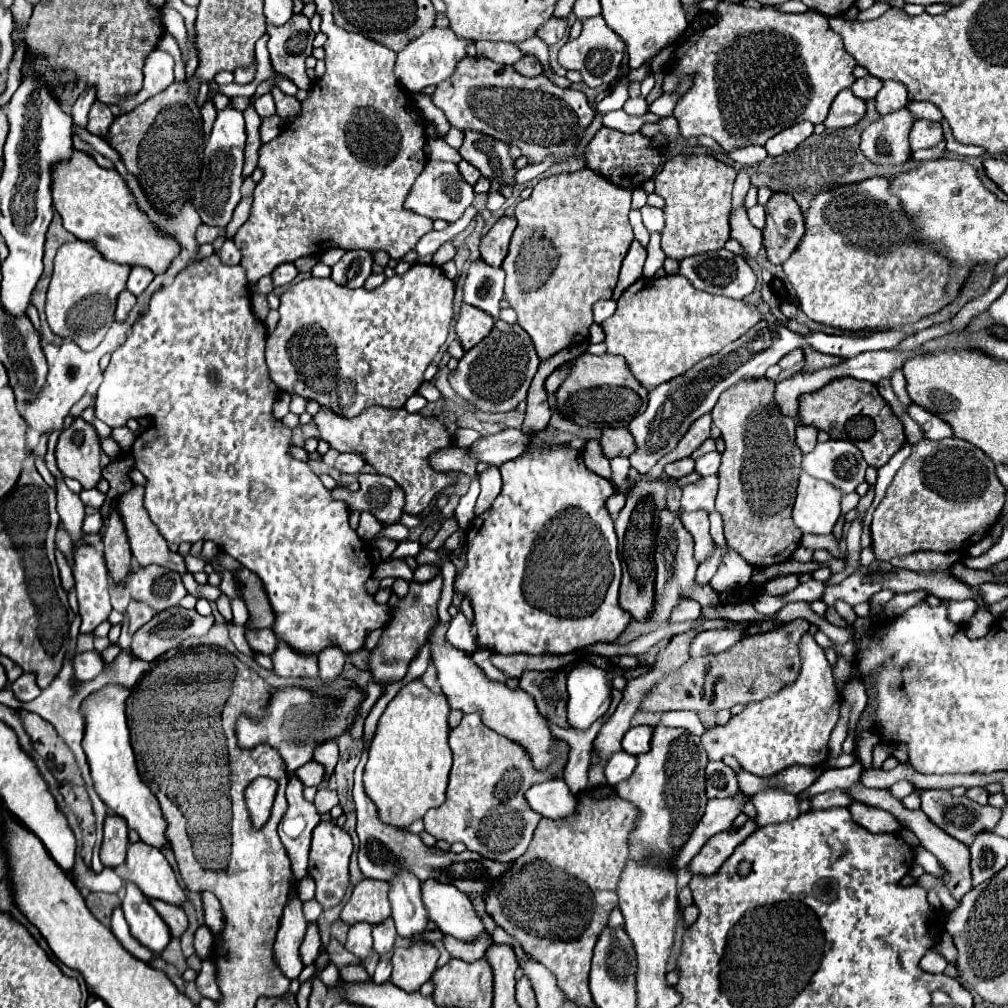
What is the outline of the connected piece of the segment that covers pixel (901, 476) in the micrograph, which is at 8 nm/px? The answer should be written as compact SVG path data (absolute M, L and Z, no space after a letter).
M921 439L897 471L885 497L875 507L871 531L879 561L913 551L965 551L979 543L999 519L1007 489L995 473L993 461L963 439Z

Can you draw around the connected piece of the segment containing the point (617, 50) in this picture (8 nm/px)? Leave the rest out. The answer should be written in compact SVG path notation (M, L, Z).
M591 17L583 21L583 31L575 41L567 41L561 51L559 51L559 63L565 69L575 69L583 75L583 83L589 87L601 87L601 85L611 85L617 75L619 75L619 65L621 57L625 53L625 43L603 23L603 17Z

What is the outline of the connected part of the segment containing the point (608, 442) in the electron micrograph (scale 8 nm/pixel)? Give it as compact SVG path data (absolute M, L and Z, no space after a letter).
M605 427L603 429L603 437L601 437L601 445L603 445L603 453L613 459L613 457L631 457L631 451L635 451L635 441L631 439L631 433L627 431L627 427Z

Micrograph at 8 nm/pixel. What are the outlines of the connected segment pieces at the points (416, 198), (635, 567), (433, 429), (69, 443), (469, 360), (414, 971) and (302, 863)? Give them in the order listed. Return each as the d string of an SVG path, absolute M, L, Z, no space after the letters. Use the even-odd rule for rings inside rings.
M429 161L425 165L423 173L417 177L417 181L415 181L415 185L405 201L405 207L423 215L423 217L445 219L445 221L453 223L463 215L463 211L471 203L473 203L473 187L463 181L457 165L443 163L443 161Z
M659 481L643 483L629 493L625 507L615 519L615 531L619 537L619 557L623 563L623 581L619 593L619 607L627 611L637 623L649 623L655 609L655 535L659 511L665 507L665 485Z
M321 407L319 413L313 417L321 439L327 441L333 449L339 453L345 451L355 451L361 453L367 463L371 463L377 473L389 475L399 483L399 487L405 491L405 511L409 515L419 515L427 509L431 499L449 483L455 479L449 473L437 473L427 465L427 457L443 447L451 445L449 433L445 427L433 419L433 417L423 417L419 413L409 413L407 409L385 409L385 407L369 407L361 415L347 419L339 417L333 411L327 411L327 407ZM405 447L405 461L395 461L397 455Z
M75 417L71 427L63 429L57 443L57 467L65 477L77 479L83 489L93 489L101 479L101 439L91 423Z
M495 321L491 333L473 349L469 349L469 353L465 353L459 361L459 367L449 373L449 383L457 395L461 395L465 401L475 403L477 409L485 413L507 413L525 401L537 367L539 357L535 353L531 337L519 325Z
M427 941L393 949L391 983L403 991L419 991L419 987L429 981L431 973L437 967L437 961L439 951Z
M293 773L289 775L287 801L289 801L289 809L283 815L283 821L279 823L277 831L279 831L283 847L287 849L291 857L291 869L293 869L295 881L299 881L307 875L311 831L321 821L321 817L315 805L303 799L303 783Z

